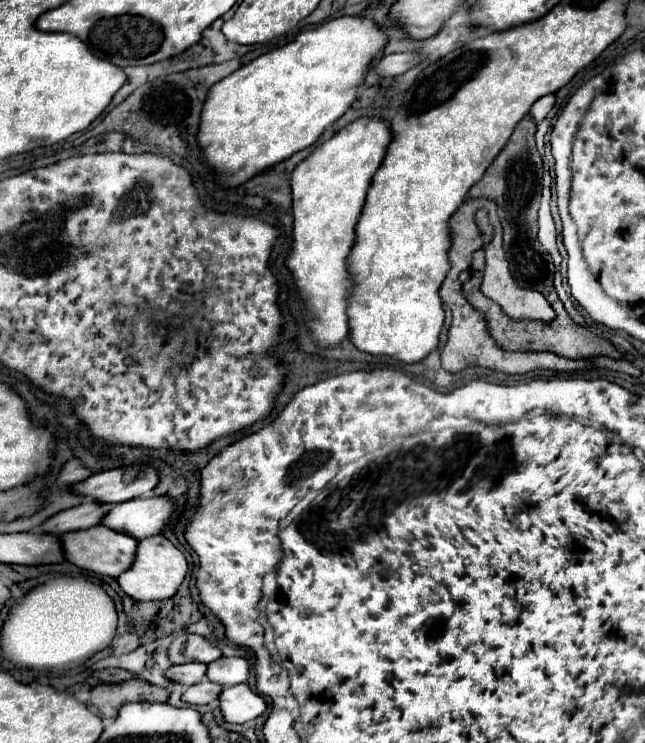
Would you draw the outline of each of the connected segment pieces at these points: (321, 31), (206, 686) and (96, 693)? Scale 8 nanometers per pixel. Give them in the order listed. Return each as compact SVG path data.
M344 15L318 25L318 29L298 33L294 41L256 57L212 85L202 107L198 143L202 147L202 161L216 171L218 183L222 187L238 187L256 173L310 147L356 101L358 87L364 83L372 61L384 53L386 43L388 35L378 23L368 17Z
M204 679L198 685L188 687L182 693L182 701L188 703L188 705L208 705L208 703L218 699L220 691L222 691L222 685L216 685L216 683L208 681L208 679Z
M142 679L124 681L118 685L96 685L90 693L90 703L104 715L116 717L120 707L132 701L148 701L148 703L166 703L168 689L154 687Z

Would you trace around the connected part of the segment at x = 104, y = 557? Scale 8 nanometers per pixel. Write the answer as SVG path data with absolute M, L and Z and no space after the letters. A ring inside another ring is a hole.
M94 525L92 529L84 529L84 531L72 531L72 533L64 533L60 535L60 543L64 549L64 557L78 565L80 569L98 573L98 575L110 575L110 577L118 577L120 573L124 573L132 561L134 561L134 553L138 547L138 541L134 537L128 537L124 533L116 533L104 525Z

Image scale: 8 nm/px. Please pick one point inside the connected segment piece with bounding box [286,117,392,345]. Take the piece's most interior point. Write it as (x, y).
(329, 188)

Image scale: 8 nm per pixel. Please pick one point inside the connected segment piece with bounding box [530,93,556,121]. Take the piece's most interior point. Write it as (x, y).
(541, 108)

